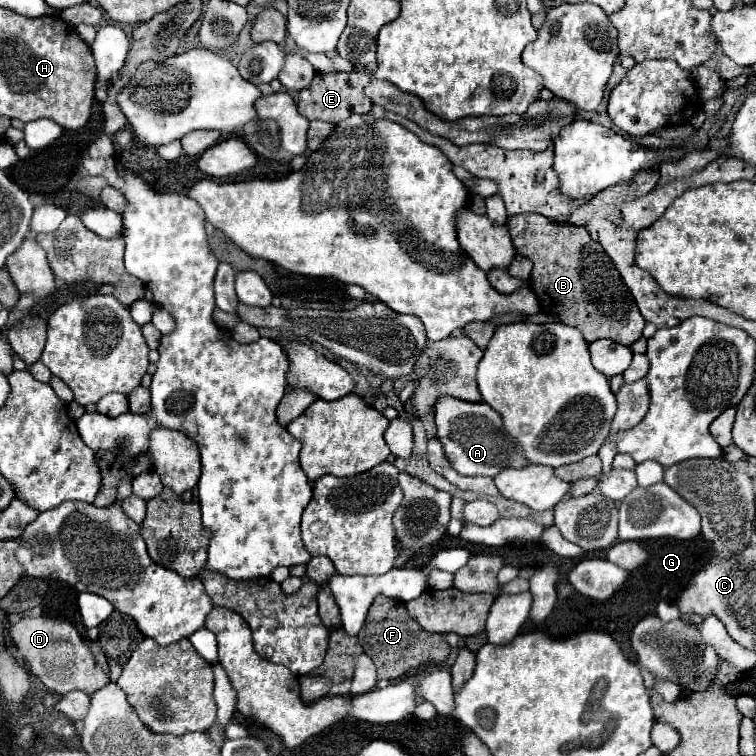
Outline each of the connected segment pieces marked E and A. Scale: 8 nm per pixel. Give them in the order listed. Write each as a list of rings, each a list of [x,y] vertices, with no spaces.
[[[355,65],[353,71],[349,73],[337,73],[337,71],[335,73],[315,73],[315,79],[311,81],[311,85],[299,91],[299,101],[297,101],[299,113],[307,119],[321,119],[329,123],[345,121],[353,113],[359,113],[359,115],[371,113],[373,103],[363,93],[363,89],[369,85],[367,71],[371,71],[371,67]]]
[[[441,397],[441,401],[437,401],[435,405],[435,423],[437,437],[445,449],[445,455],[451,461],[453,469],[461,475],[495,477],[505,467],[527,465],[525,455],[521,453],[521,449],[517,449],[513,437],[509,437],[501,429],[501,415],[483,401],[467,403],[453,397]]]

